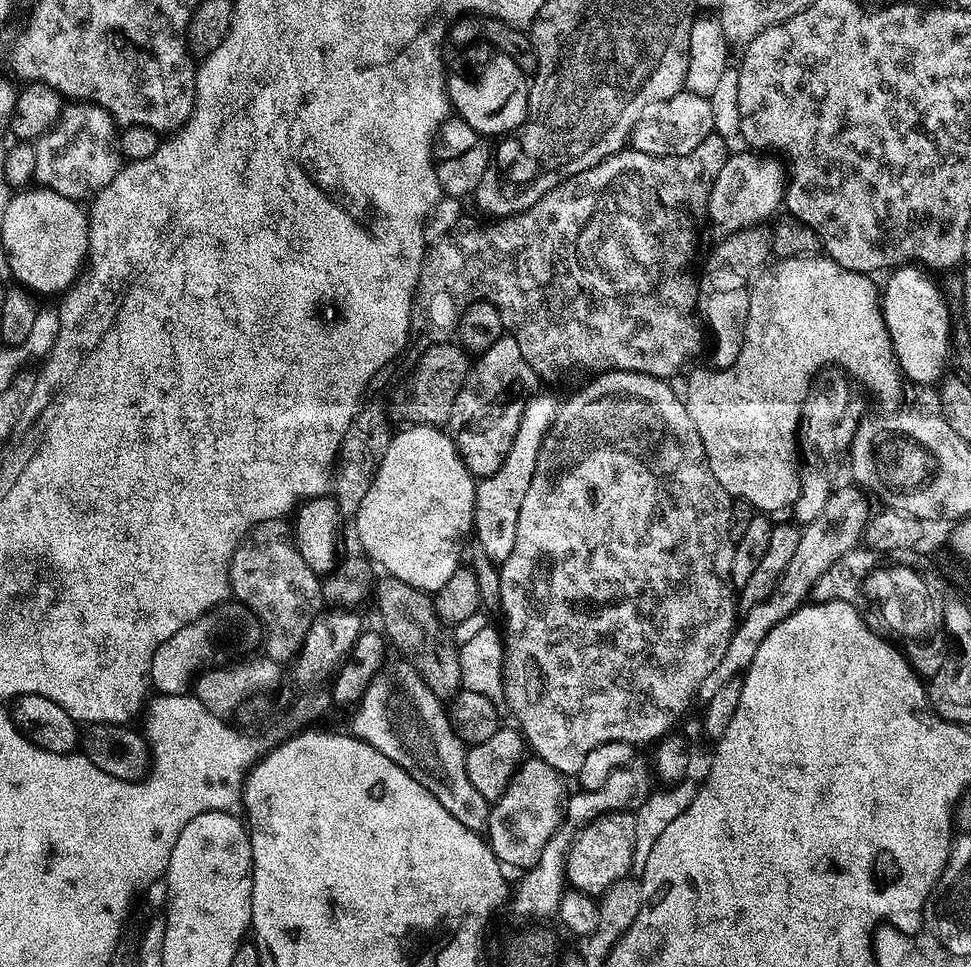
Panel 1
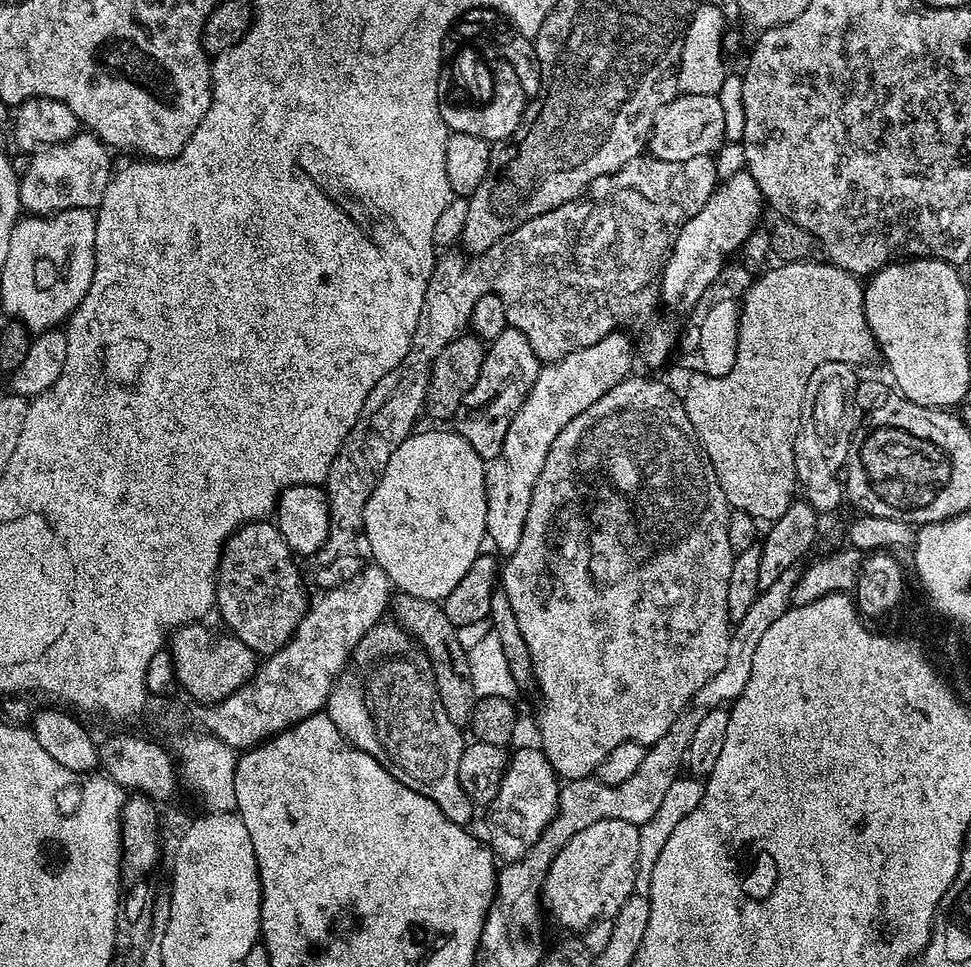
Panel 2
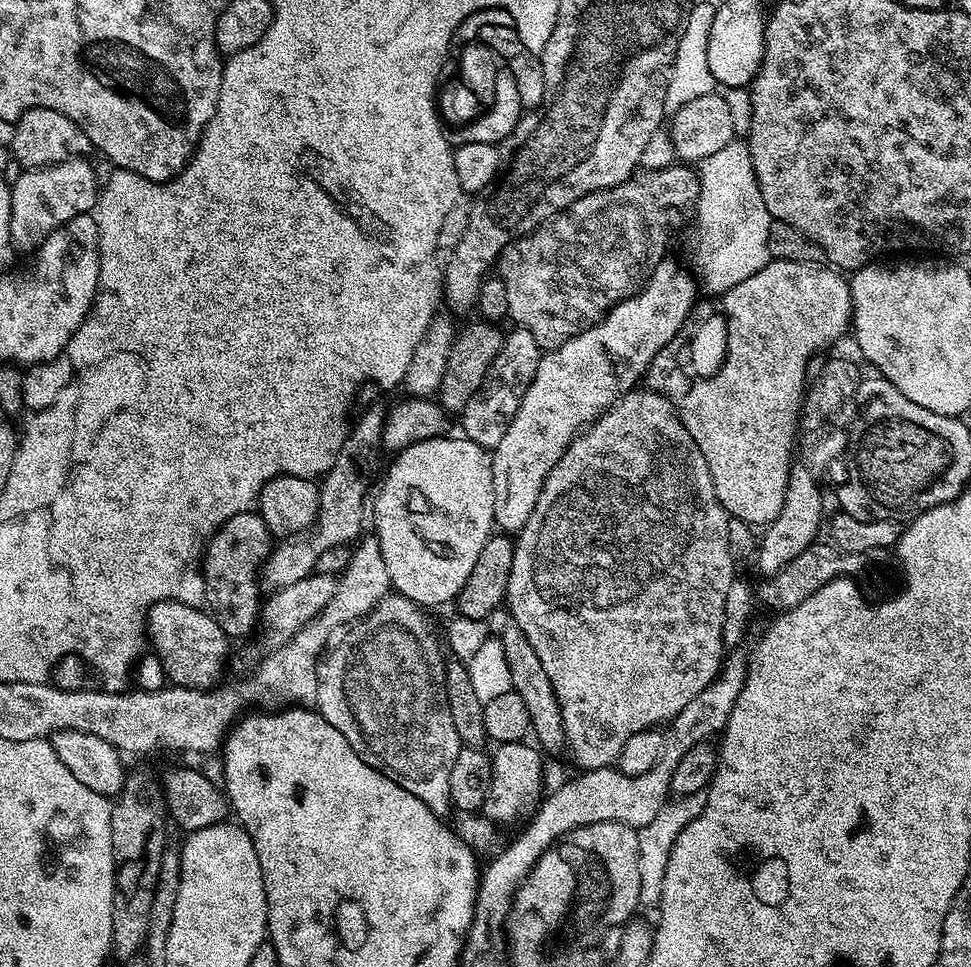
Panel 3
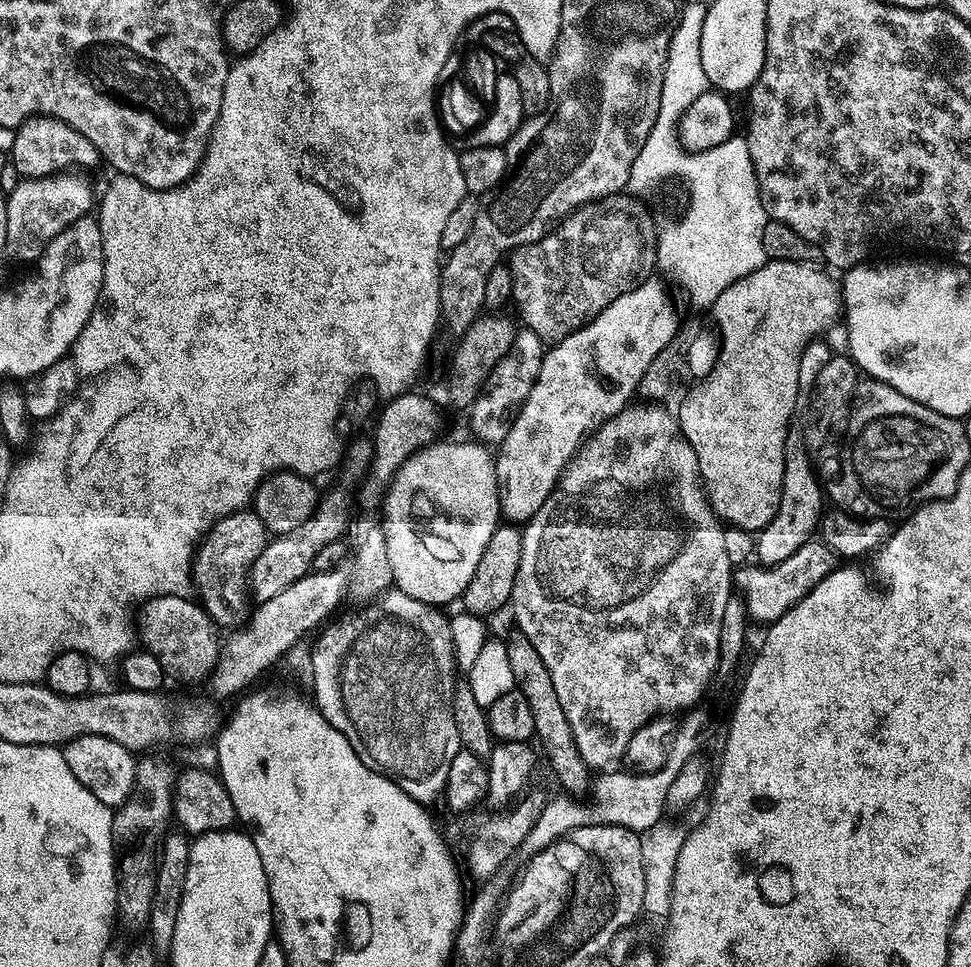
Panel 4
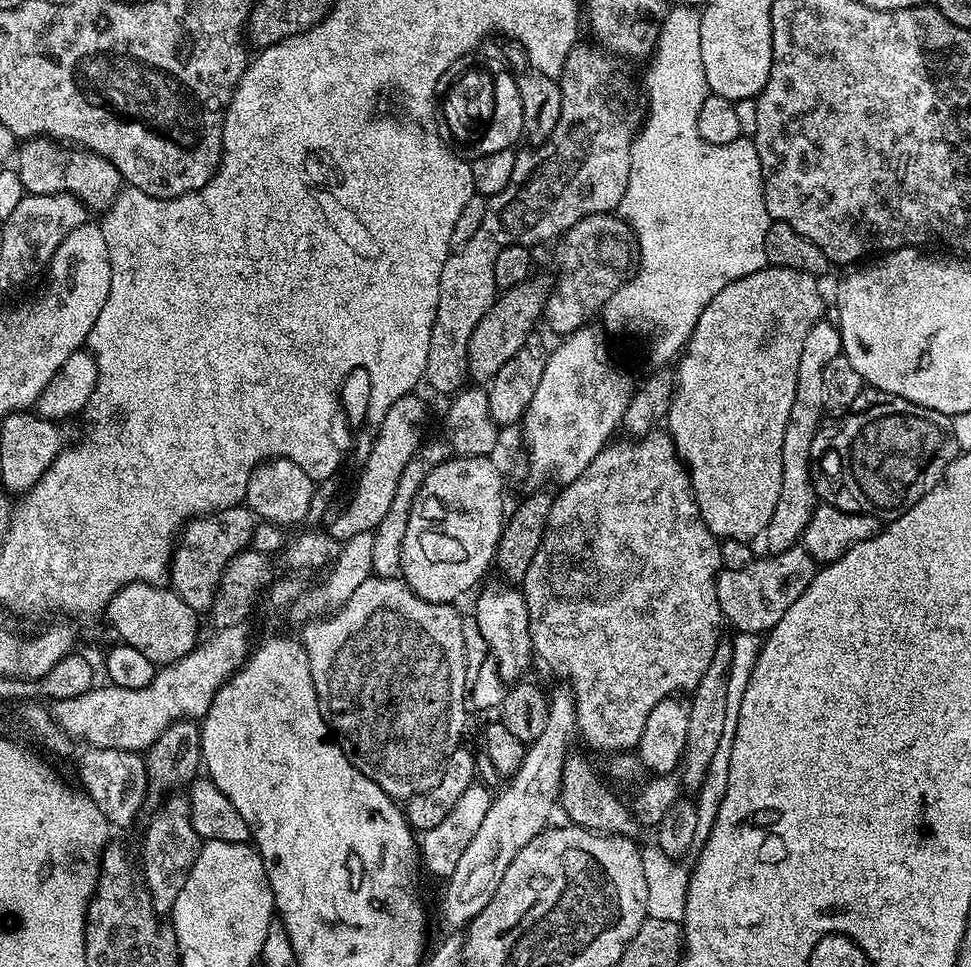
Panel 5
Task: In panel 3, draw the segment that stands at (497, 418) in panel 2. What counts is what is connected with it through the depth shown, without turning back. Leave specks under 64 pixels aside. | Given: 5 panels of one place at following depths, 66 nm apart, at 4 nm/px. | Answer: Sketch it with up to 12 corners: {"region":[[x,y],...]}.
{"region":[[519,326],[459,417],[485,450],[502,442],[542,349]]}

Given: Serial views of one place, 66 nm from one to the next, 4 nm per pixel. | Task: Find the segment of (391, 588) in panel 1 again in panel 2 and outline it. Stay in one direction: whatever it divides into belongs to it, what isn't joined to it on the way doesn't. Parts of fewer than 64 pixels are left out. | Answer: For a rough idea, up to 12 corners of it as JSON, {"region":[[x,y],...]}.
{"region":[[400,592],[390,610],[430,658],[450,722],[478,697],[468,653],[437,601]]}

